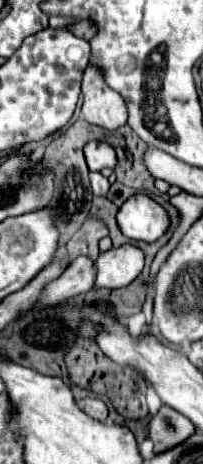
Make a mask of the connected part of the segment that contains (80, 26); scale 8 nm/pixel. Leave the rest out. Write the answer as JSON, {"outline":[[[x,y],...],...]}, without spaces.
{"outline":[[[80,20],[78,24],[72,24],[72,26],[68,26],[68,28],[72,28],[74,34],[84,36],[86,40],[90,40],[90,38],[96,36],[96,26],[94,26],[90,20]]]}

